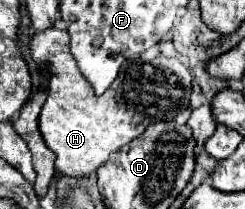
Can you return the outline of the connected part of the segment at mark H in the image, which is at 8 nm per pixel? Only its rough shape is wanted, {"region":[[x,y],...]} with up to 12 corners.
{"region":[[67,23],[35,33],[41,135],[75,179],[189,107],[179,59],[125,61],[103,95]]}

